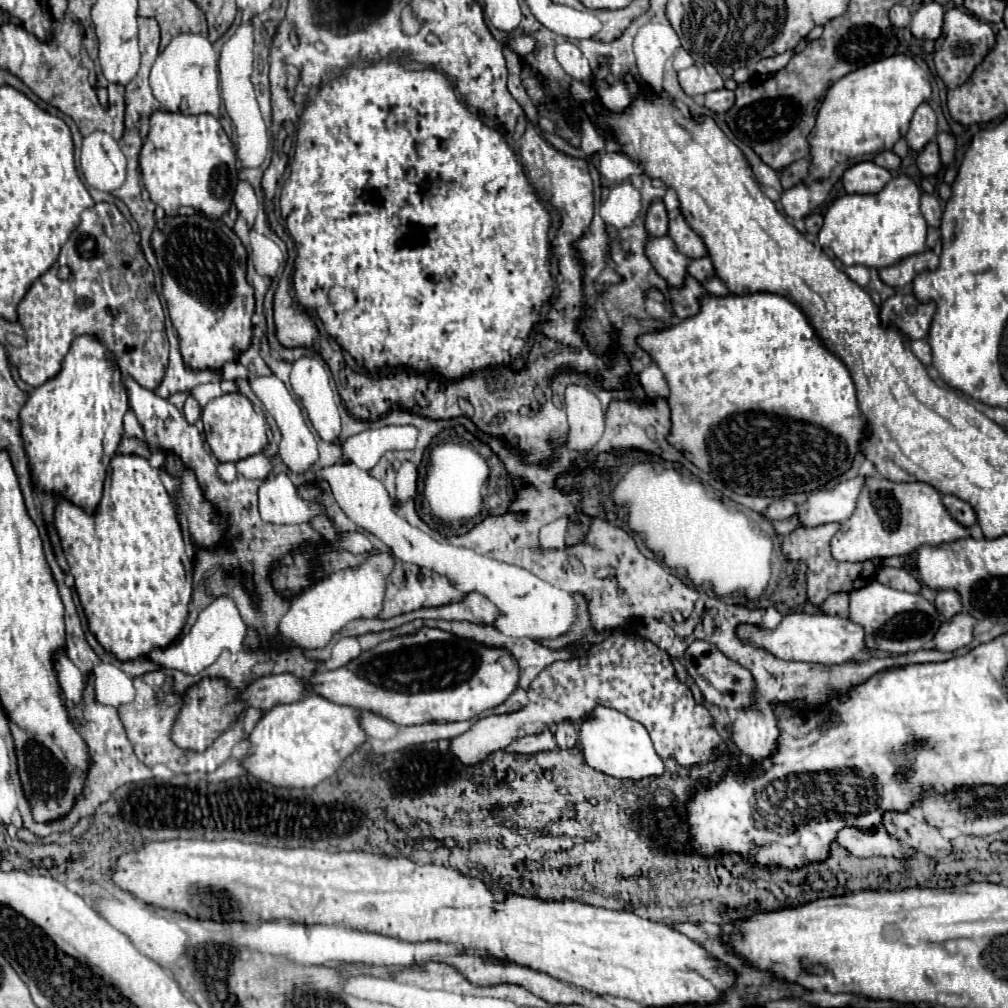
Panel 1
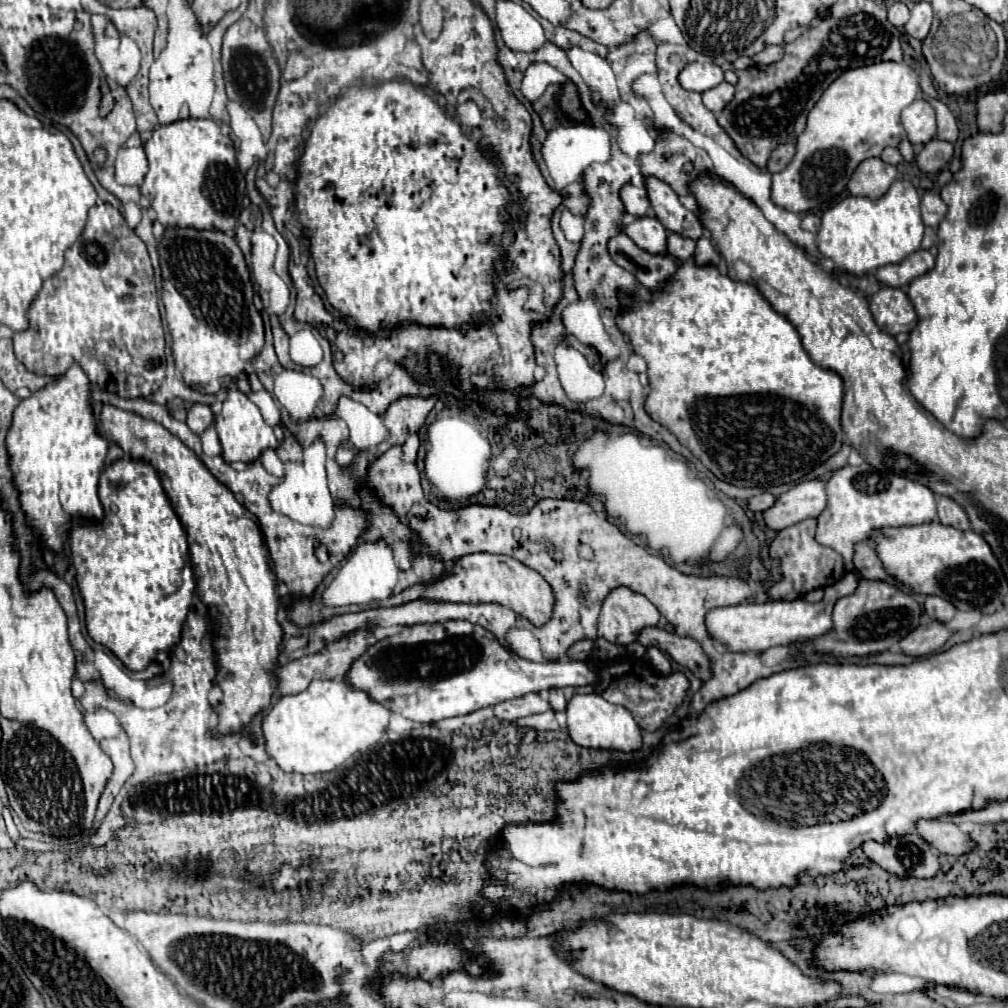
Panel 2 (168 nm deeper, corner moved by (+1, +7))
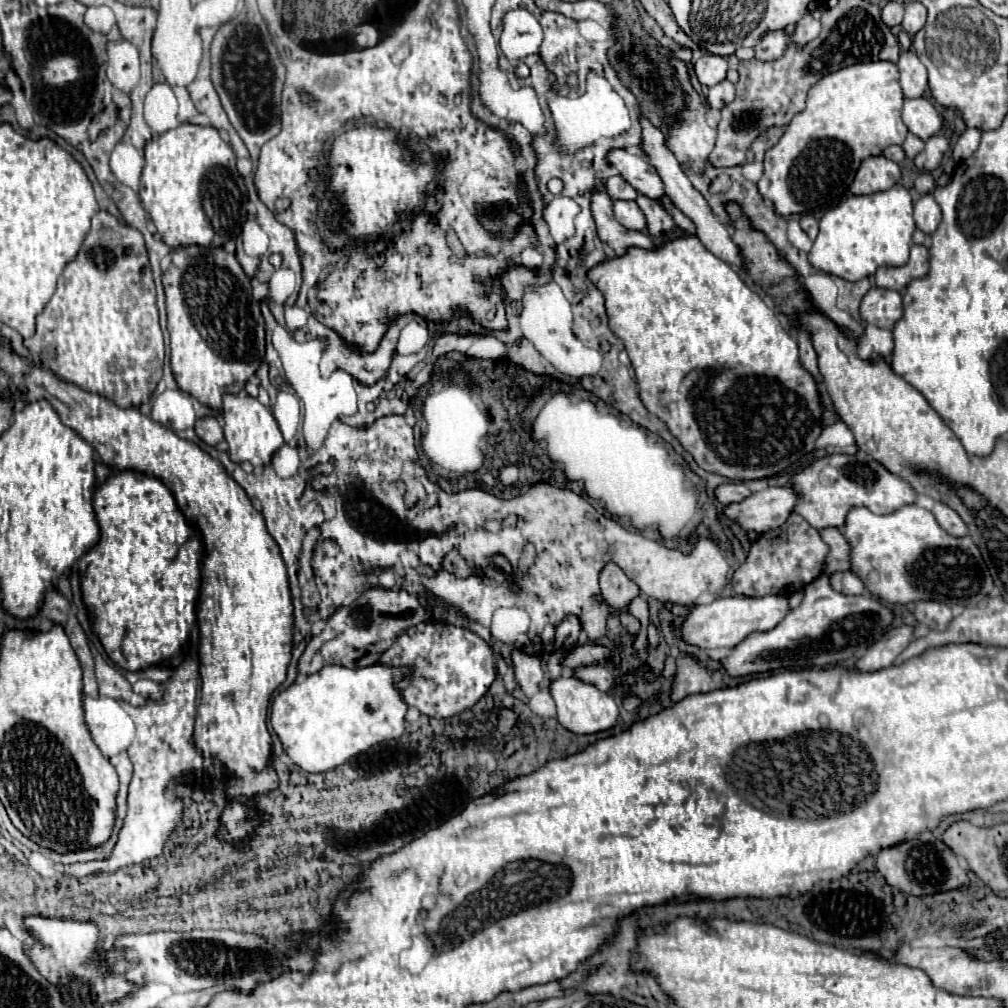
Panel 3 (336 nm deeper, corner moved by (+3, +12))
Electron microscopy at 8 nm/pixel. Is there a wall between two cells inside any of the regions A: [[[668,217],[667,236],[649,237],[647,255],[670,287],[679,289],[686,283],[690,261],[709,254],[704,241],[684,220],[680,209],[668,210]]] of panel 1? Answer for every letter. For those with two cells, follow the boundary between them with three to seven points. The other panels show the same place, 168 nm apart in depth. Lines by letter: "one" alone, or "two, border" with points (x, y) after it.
A: two, border (667, 234), (677, 249), (691, 260)

